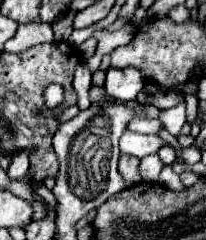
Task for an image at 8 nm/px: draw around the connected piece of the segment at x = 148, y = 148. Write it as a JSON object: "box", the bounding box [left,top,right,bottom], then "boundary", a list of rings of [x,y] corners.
{"box":[121,132,169,159],"boundary":[[[125,132],[121,136],[121,152],[125,154],[137,156],[142,159],[151,154],[157,154],[161,146],[167,146],[169,142],[165,138],[161,138],[159,134],[135,134],[135,132]]]}

